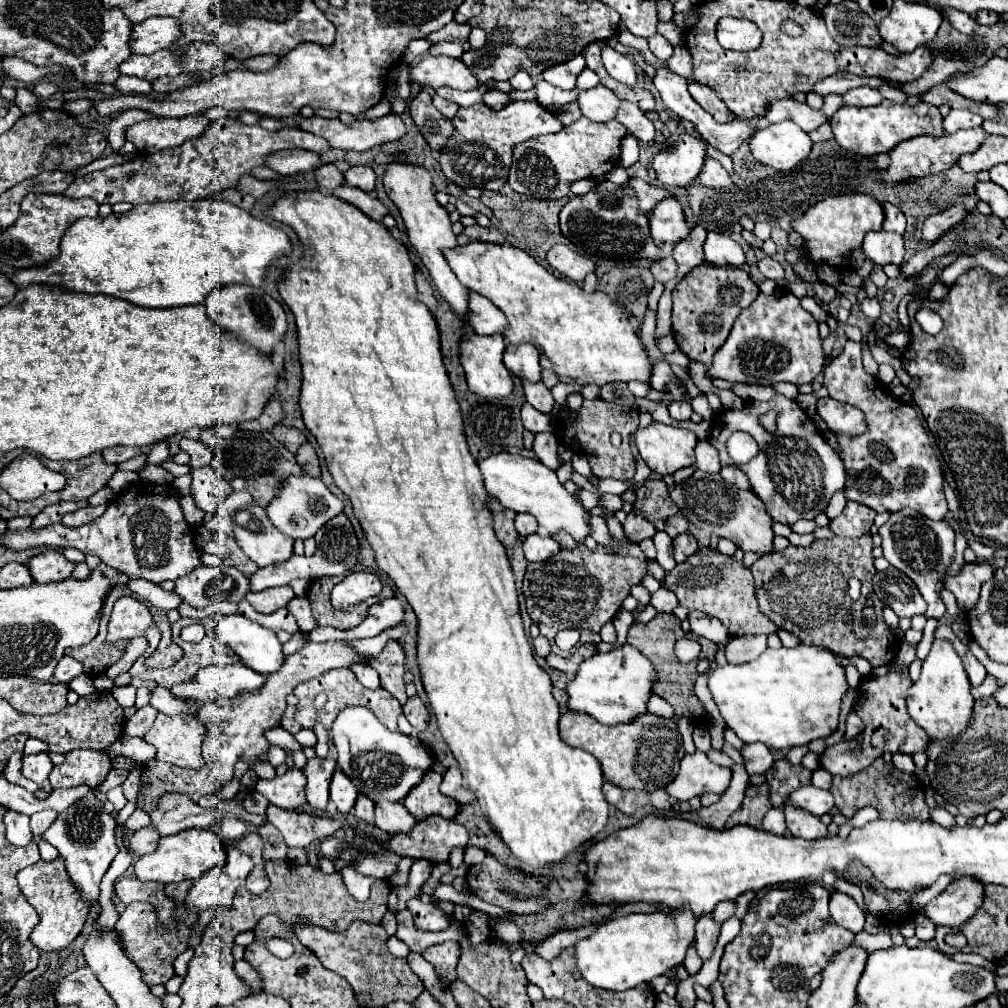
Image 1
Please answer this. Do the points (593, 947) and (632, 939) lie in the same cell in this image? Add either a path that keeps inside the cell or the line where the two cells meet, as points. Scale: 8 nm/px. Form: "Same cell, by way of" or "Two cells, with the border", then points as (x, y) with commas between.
Same cell, by way of (610, 938)

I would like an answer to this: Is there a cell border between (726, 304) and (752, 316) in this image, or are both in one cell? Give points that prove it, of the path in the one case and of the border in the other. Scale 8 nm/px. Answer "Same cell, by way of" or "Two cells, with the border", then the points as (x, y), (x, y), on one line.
Two cells, with the border (708, 368), (712, 365), (715, 353), (721, 348), (721, 345), (725, 344), (739, 313), (749, 307), (760, 293)

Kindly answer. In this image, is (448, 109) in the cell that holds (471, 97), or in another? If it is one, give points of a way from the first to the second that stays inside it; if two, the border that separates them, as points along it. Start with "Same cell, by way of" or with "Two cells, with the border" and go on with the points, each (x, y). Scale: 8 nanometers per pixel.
Two cells, with the border (433, 94), (440, 95), (441, 97), (447, 99), (447, 101), (460, 105), (460, 107)

